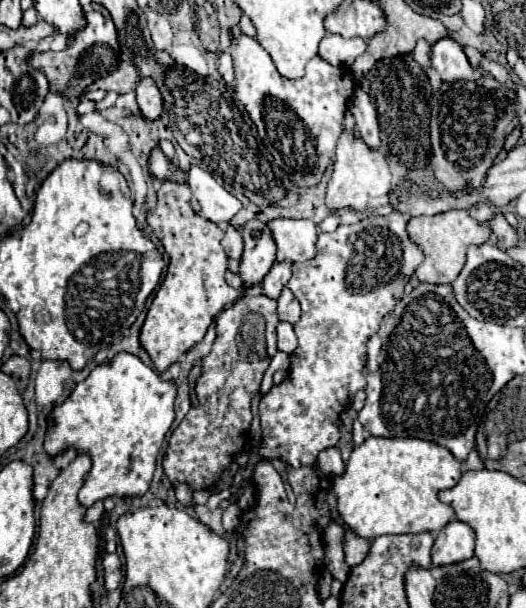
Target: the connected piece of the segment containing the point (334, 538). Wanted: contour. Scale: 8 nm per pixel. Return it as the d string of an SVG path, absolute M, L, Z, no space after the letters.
M331 522L329 528L325 528L325 564L327 570L333 574L333 578L339 582L345 582L351 570L349 564L345 562L343 538L345 538L343 526Z

